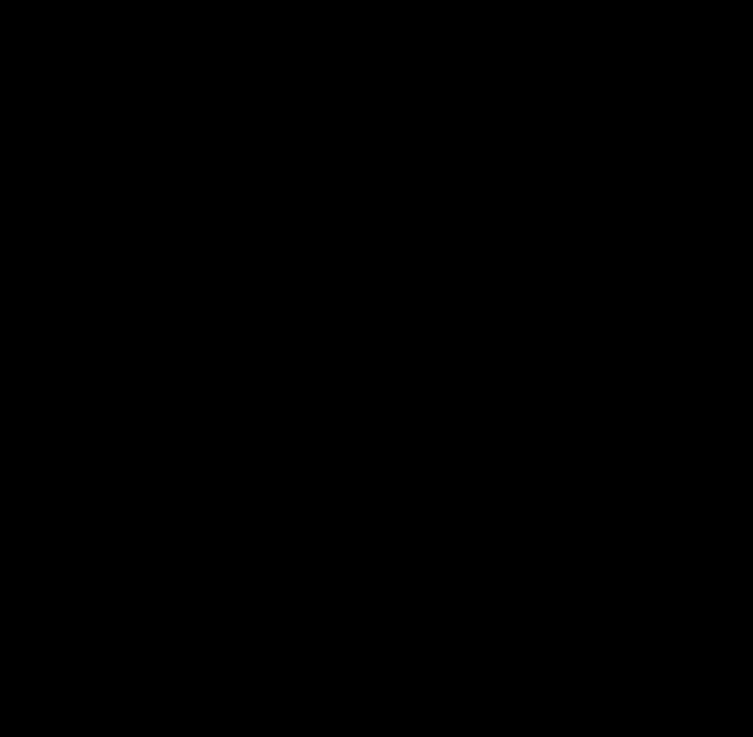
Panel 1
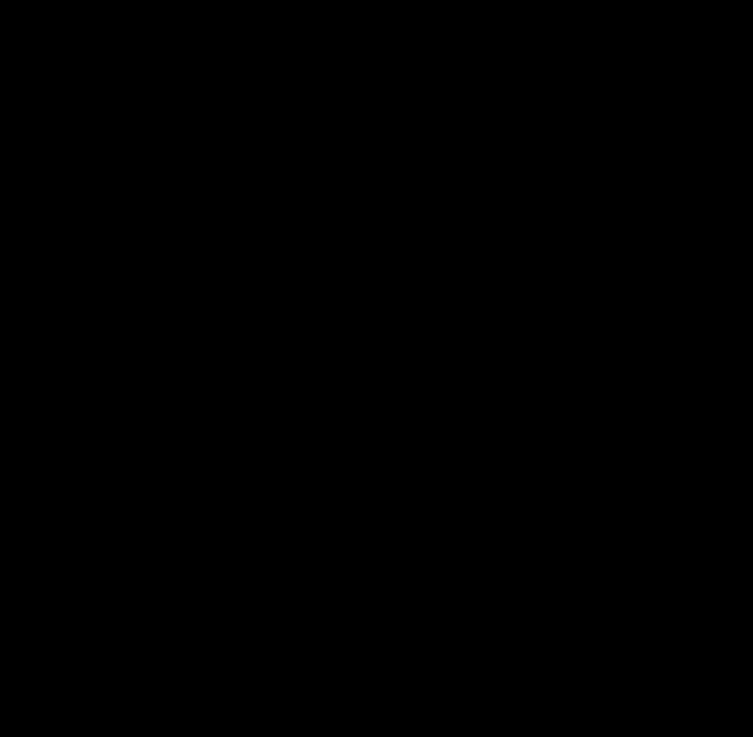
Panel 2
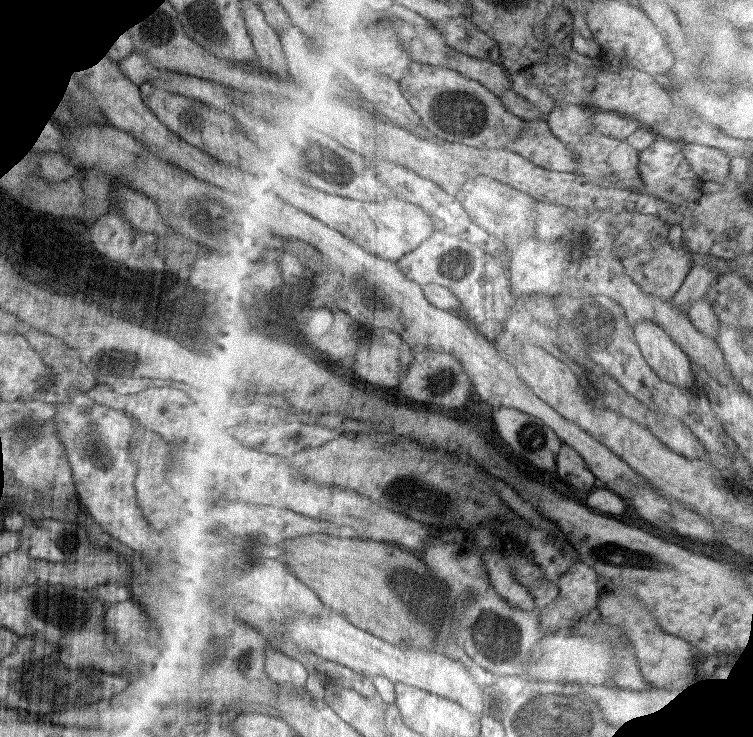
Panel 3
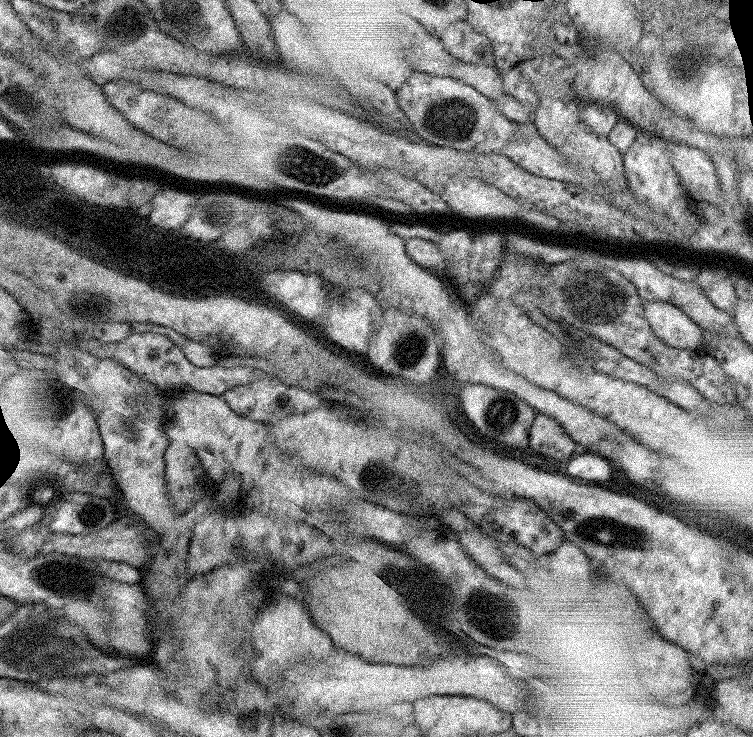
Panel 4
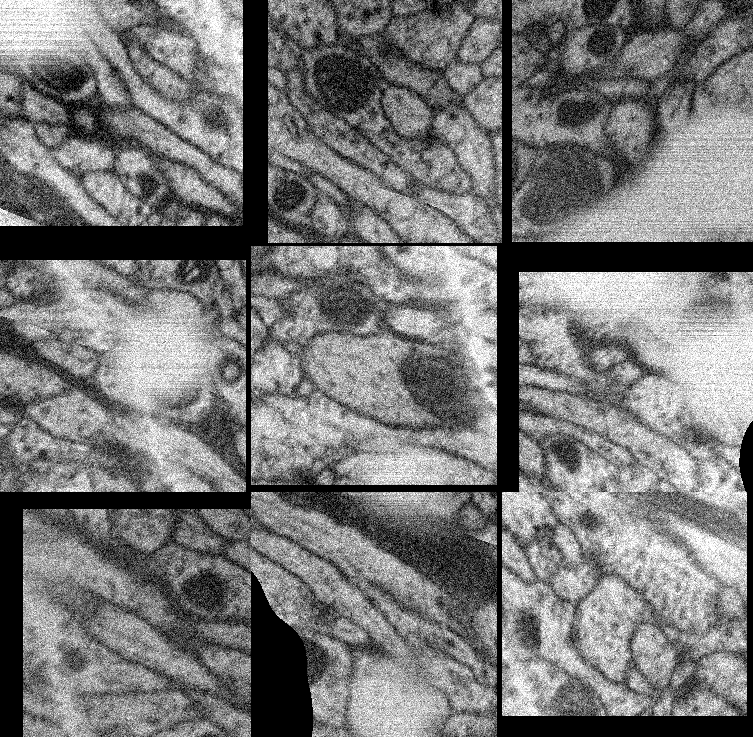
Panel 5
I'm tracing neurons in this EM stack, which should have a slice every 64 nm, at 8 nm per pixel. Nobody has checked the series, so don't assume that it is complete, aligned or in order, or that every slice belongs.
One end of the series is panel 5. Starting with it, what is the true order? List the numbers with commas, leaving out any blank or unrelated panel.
5, 4, 3

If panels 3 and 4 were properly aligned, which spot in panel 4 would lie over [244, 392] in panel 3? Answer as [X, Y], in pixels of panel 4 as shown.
[229, 354]

